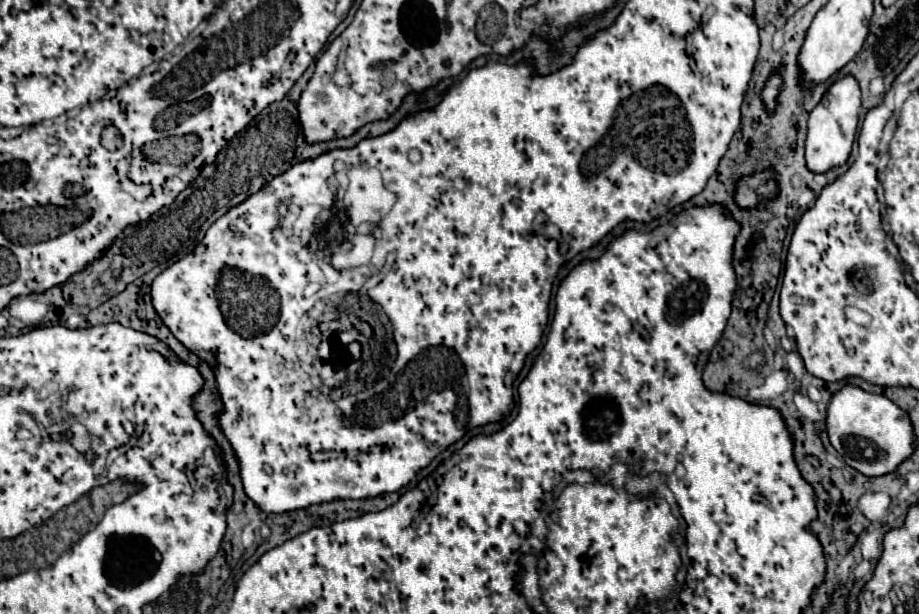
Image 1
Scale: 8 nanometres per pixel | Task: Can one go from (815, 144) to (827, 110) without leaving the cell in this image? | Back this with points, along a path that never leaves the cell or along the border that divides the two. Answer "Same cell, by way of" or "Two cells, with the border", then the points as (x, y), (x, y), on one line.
Same cell, by way of (825, 127)

